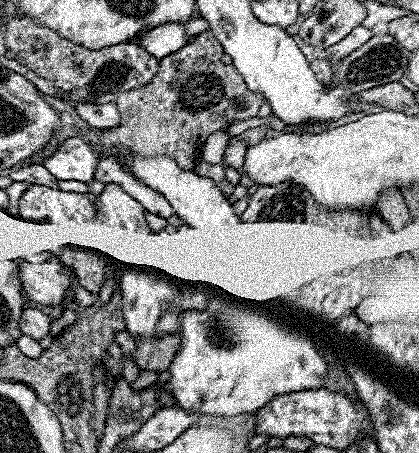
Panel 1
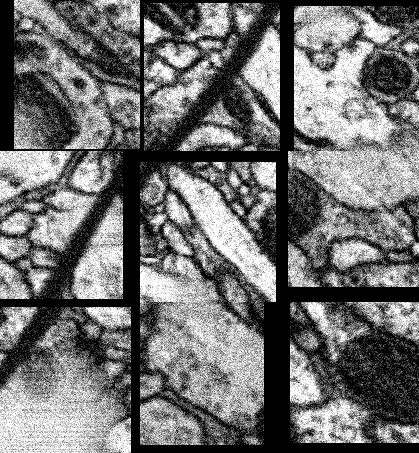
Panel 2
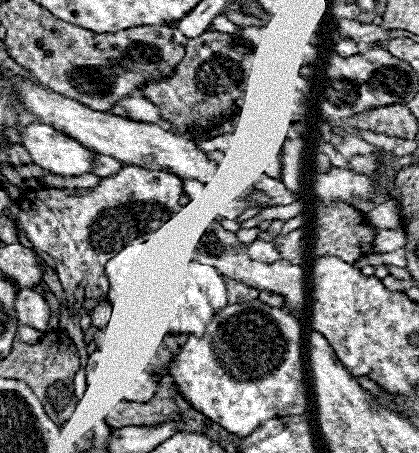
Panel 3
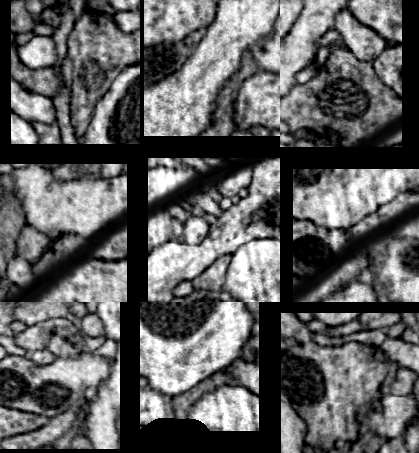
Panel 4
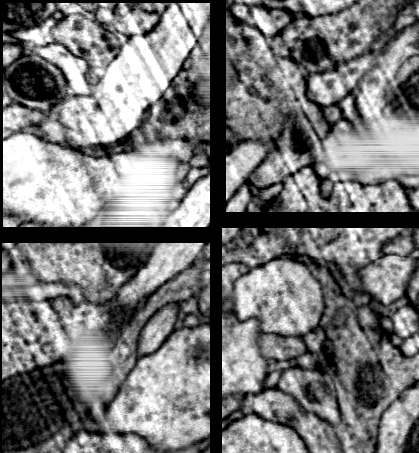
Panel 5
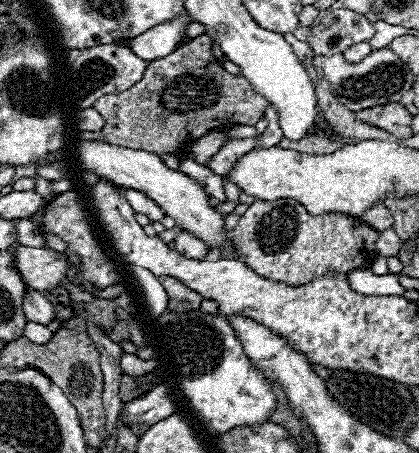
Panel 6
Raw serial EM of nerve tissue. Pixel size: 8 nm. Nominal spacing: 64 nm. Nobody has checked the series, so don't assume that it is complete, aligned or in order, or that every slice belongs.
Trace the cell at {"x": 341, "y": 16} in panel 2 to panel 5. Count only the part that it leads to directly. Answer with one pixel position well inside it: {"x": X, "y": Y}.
{"x": 75, "y": 33}

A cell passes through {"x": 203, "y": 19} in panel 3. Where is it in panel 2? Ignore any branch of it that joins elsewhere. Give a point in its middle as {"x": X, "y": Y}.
{"x": 180, "y": 57}

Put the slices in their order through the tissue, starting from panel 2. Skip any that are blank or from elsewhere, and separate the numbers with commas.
2, 5, 1, 6, 4, 3

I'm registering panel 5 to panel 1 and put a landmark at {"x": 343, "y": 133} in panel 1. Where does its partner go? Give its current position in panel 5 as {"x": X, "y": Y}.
{"x": 68, "y": 154}

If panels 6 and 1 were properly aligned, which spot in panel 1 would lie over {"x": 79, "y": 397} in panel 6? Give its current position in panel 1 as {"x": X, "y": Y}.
{"x": 64, "y": 417}

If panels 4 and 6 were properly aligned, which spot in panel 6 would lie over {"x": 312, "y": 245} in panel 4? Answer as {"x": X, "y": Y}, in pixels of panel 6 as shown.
{"x": 100, "y": 68}

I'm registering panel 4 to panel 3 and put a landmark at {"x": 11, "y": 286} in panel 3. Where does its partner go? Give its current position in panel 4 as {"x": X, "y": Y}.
{"x": 412, "y": 435}

